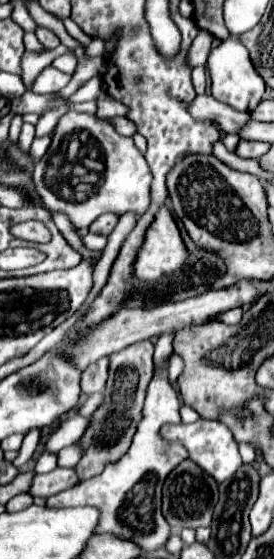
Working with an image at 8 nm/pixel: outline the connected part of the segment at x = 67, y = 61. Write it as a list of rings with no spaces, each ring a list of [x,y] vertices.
[[[71,50],[71,52],[67,52],[67,54],[63,54],[63,56],[59,56],[59,58],[55,58],[55,60],[53,60],[53,66],[55,66],[55,68],[59,68],[59,70],[73,66],[73,70],[75,70],[75,66],[77,66],[77,58],[75,58],[73,50]]]

